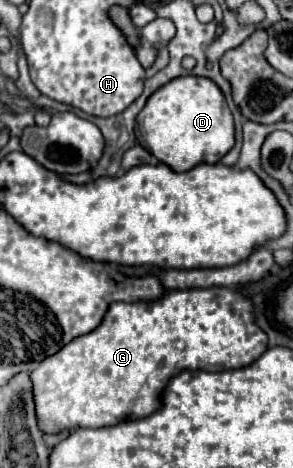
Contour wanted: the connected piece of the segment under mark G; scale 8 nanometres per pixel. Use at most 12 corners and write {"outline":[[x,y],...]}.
{"outline":[[238,288],[112,302],[32,372],[38,424],[144,418],[268,348]]}

